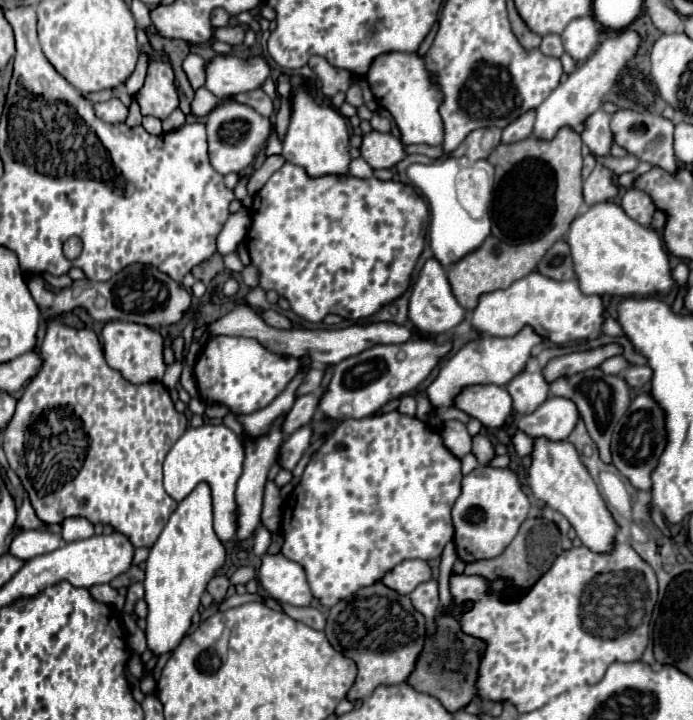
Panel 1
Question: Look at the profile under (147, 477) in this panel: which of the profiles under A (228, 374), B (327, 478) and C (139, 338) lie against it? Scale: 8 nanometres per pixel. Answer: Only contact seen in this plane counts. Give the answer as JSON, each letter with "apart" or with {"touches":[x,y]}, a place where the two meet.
{"A":"apart","B":"apart","C":{"touches":[119,371]}}

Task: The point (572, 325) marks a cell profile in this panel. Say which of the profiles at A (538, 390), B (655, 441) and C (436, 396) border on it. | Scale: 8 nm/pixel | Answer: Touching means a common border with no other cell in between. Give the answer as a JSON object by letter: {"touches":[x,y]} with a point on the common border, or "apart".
{"A":"apart","B":"apart","C":{"touches":[516,332]}}

